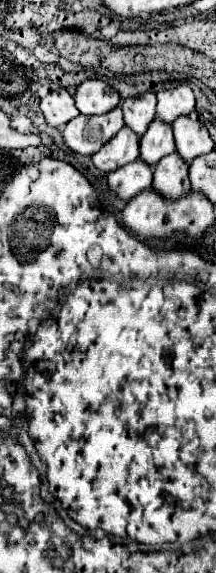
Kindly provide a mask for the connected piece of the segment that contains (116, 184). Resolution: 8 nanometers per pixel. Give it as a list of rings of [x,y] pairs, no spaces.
[[[142,159],[132,161],[108,173],[108,185],[120,199],[130,201],[140,191],[152,187],[152,167]]]

